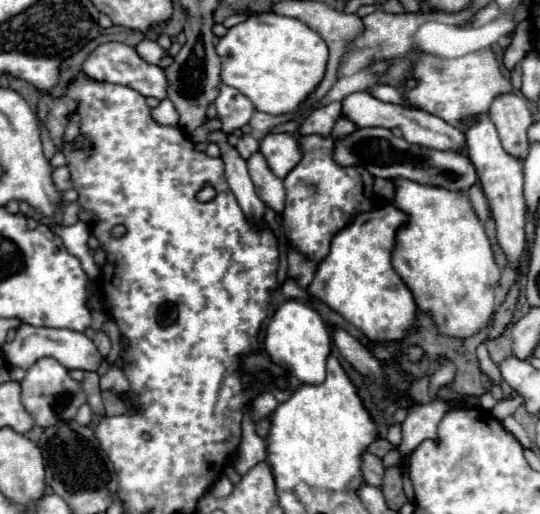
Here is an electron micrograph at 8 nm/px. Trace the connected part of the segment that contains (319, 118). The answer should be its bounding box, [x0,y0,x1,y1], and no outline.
[299,101,341,137]

